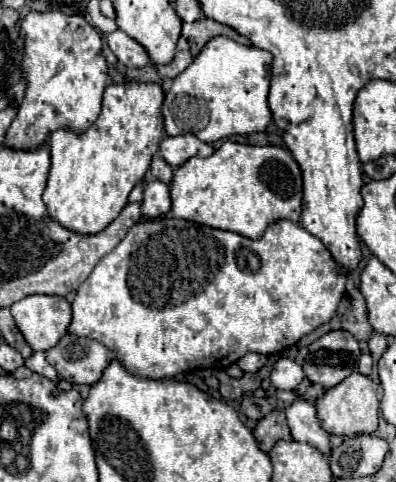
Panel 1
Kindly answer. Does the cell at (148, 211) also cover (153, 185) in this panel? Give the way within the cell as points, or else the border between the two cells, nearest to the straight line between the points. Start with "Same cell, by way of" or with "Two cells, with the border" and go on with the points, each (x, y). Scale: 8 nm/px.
Same cell, by way of (148, 207)

